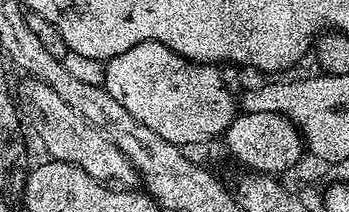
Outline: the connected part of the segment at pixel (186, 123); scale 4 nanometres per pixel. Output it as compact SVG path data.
M139 42L131 46L131 50L123 50L123 54L115 54L104 65L105 80L103 87L143 126L153 130L159 137L165 138L178 146L185 144L201 144L204 140L213 140L222 135L235 115L235 96L229 93L225 80L218 69L212 64L198 64L185 60L175 54L167 46L159 42Z

